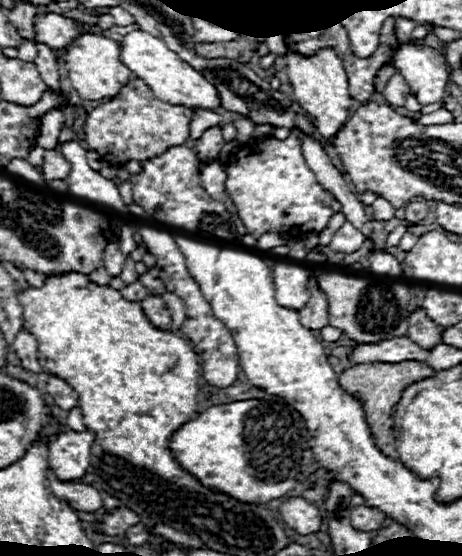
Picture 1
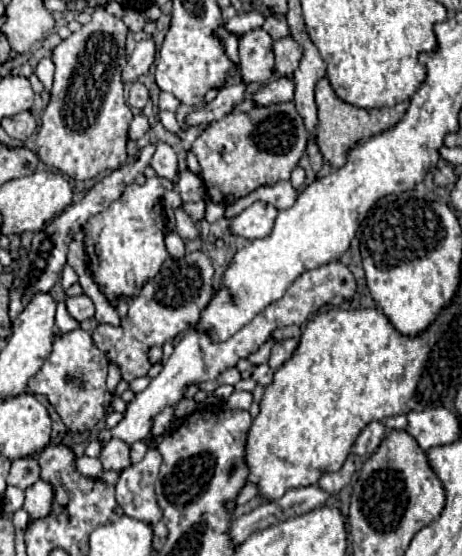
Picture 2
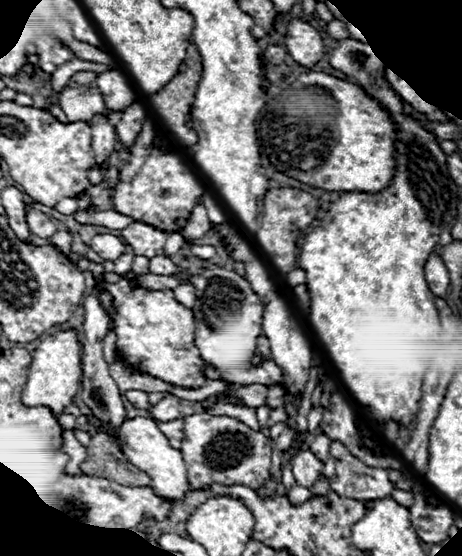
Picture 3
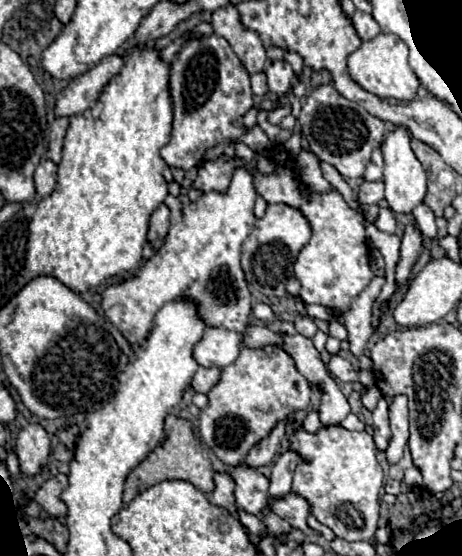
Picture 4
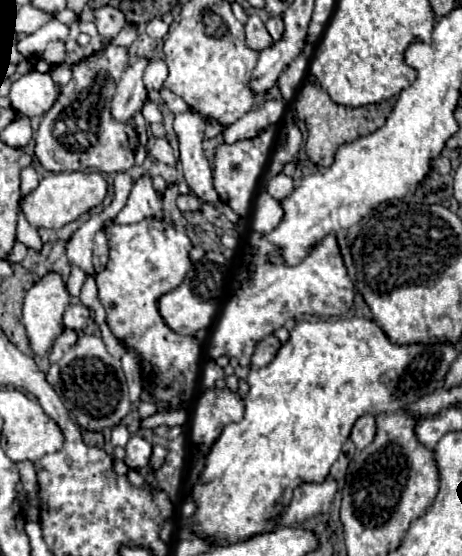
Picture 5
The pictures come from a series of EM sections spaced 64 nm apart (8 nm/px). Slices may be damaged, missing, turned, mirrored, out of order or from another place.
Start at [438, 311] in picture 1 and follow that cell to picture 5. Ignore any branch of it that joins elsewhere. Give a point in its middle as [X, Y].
[258, 39]

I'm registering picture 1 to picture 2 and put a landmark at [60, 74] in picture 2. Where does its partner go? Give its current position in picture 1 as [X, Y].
[444, 134]

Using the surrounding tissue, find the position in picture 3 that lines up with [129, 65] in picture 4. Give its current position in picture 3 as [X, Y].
[416, 418]

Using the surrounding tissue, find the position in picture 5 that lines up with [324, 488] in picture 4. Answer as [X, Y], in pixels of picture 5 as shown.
[224, 52]

